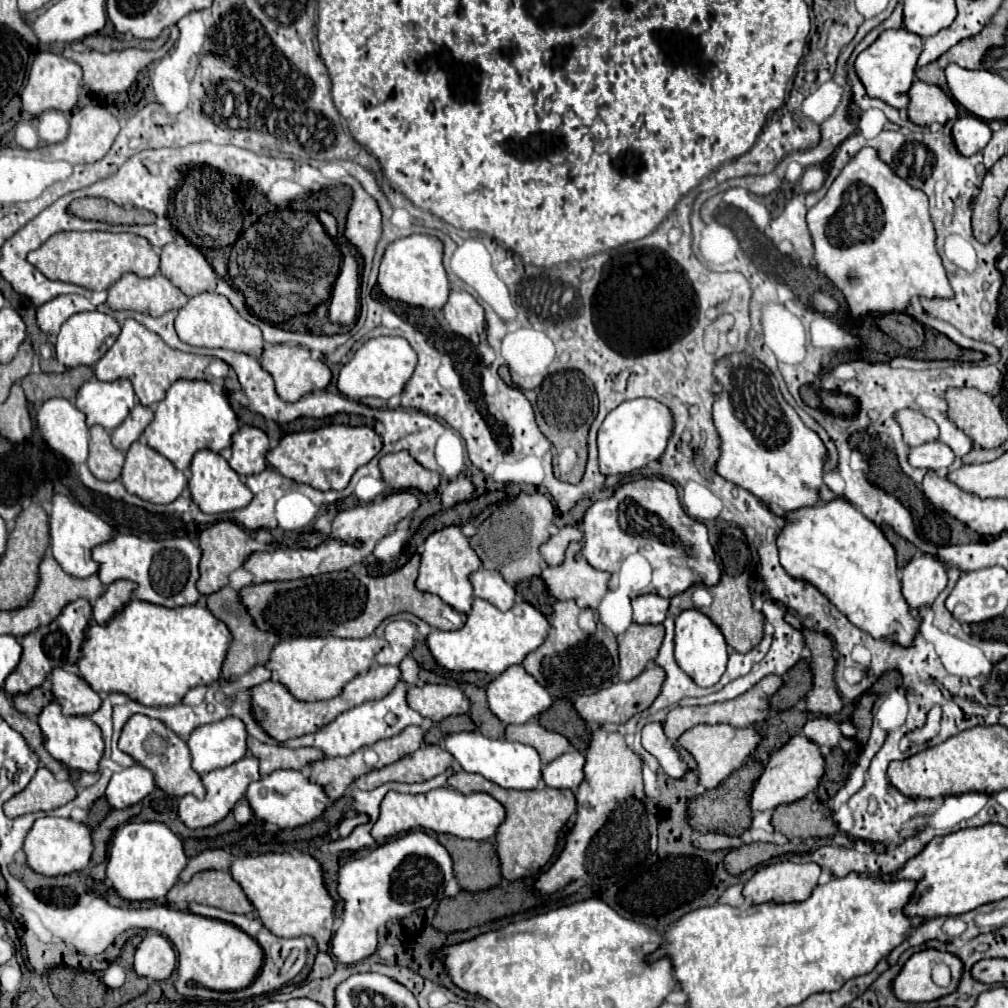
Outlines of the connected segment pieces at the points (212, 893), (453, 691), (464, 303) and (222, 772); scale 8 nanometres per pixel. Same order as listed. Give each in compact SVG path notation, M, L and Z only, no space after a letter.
M204 870L196 874L190 882L178 882L166 896L170 906L182 908L188 902L200 902L208 906L222 908L232 914L254 916L256 908L244 894L242 886L232 878L230 872Z
M424 684L408 688L408 704L422 716L440 722L448 716L466 714L470 702L466 694L456 686L446 684Z
M452 290L442 312L444 312L444 318L450 324L450 328L464 338L470 338L472 334L482 334L486 328L484 308L468 292Z
M246 756L240 762L228 766L228 768L220 768L220 770L212 770L208 774L202 776L202 782L206 786L206 798L198 800L196 796L184 796L180 800L180 810L178 816L180 820L188 826L188 828L206 828L206 826L214 826L216 822L224 820L228 816L228 812L234 808L234 804L238 800L244 798L244 790L248 788L250 782L258 780L258 758L256 756Z

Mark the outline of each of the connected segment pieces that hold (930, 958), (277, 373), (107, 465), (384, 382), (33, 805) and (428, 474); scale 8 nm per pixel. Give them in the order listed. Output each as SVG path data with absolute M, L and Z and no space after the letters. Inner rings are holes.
M934 948L920 950L908 958L896 980L892 982L894 994L904 1002L932 1002L936 998L952 994L962 978L964 962L950 952L940 952ZM944 962L952 970L952 982L946 988L940 988L932 980L932 968Z
M266 346L260 362L262 362L264 370L268 370L272 374L272 378L276 382L276 392L286 402L298 402L300 398L304 398L312 392L320 392L332 380L330 368L322 360L314 360L312 354L300 346L294 346L294 348L290 348L290 346Z
M104 426L90 428L90 454L88 468L98 480L116 480L124 466L124 454L110 442L110 434Z
M400 336L370 338L360 350L356 350L352 360L342 368L338 376L338 390L350 400L360 400L368 396L388 400L392 396L402 394L408 378L412 378L416 362L418 362L416 352L412 350L406 338Z
M40 766L30 784L4 804L8 818L18 818L30 812L48 812L76 798L76 788L70 780L56 780L54 774Z
M408 450L390 452L380 458L380 472L382 478L390 484L394 490L420 490L420 492L432 492L436 490L440 482L440 474L432 472L420 462L408 454Z

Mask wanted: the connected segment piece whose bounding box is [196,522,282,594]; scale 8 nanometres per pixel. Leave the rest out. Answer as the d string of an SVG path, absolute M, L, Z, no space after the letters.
M216 522L216 524L212 524L210 528L206 528L200 534L202 560L200 560L200 580L196 584L200 594L214 594L216 590L224 588L228 584L228 580L230 580L230 574L234 570L238 570L250 554L260 552L260 550L272 550L278 544L282 544L282 540L276 540L276 544L274 542L262 544L252 534L238 528L238 524L234 524L234 522Z

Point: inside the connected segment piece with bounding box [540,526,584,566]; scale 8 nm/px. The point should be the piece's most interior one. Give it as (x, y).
(553, 551)

